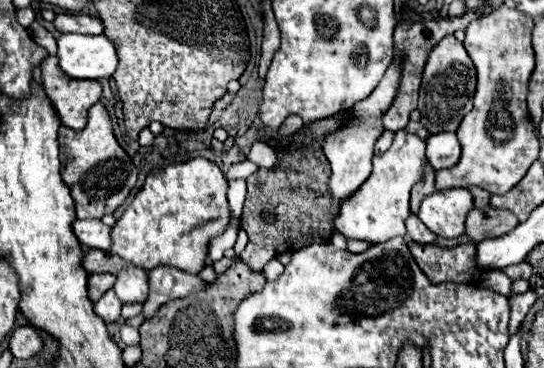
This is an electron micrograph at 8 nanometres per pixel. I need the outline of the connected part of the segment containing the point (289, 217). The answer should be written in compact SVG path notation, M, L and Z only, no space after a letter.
M342 110L330 118L304 124L302 130L298 130L292 136L292 144L286 146L282 146L278 138L270 138L268 134L260 132L260 140L276 150L278 162L272 168L260 168L246 180L248 194L240 222L240 226L250 238L248 246L240 254L246 260L246 264L250 264L256 270L262 270L266 262L278 254L294 252L304 246L330 240L330 220L326 220L326 208L330 206L330 164L322 152L322 142L330 132L344 128L350 118L352 112Z

